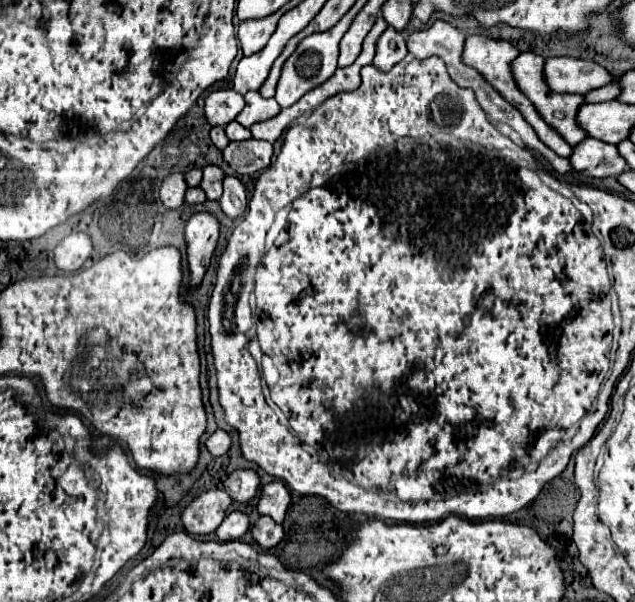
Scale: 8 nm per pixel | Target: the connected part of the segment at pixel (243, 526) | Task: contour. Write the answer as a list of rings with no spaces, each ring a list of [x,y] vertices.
[[[233,510],[231,514],[225,516],[221,526],[217,528],[217,538],[219,540],[239,540],[245,532],[249,532],[249,516],[243,510]]]

